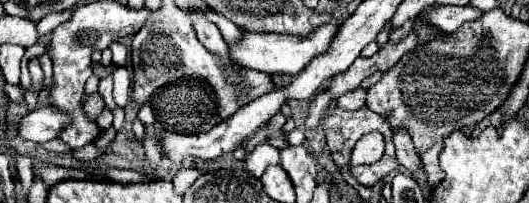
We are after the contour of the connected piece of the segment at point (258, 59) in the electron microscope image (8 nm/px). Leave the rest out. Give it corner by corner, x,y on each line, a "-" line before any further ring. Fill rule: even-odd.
335,22
319,26
319,30
315,30
307,38
241,30
239,42
227,44
227,48
229,48
229,56
245,68
255,68
255,70
261,70
261,72
267,72
267,74
299,74
311,62
311,58
315,58
317,54
327,50
327,46
333,40
333,36
337,34
339,26
341,24
335,24

